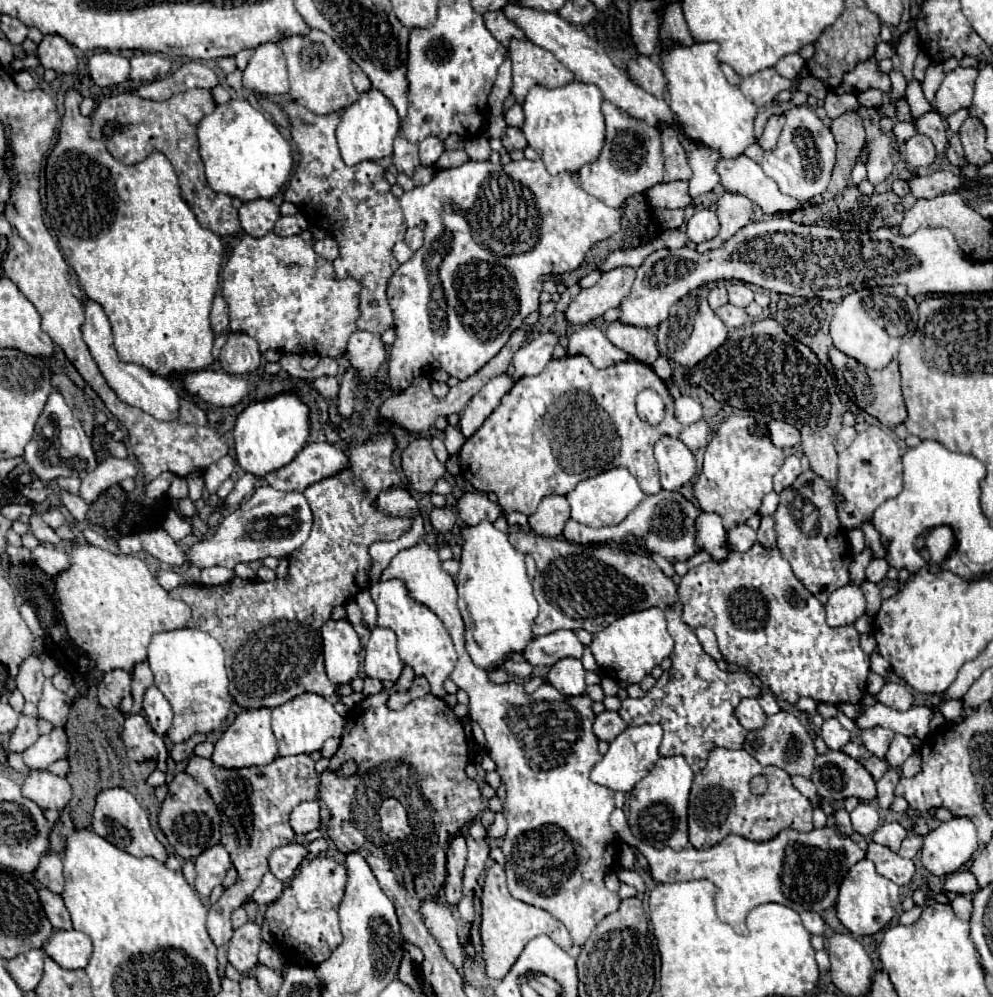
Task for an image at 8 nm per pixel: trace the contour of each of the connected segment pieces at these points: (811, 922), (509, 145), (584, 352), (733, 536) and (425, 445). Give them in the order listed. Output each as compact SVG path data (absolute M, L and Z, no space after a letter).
M803 912L803 914L801 914L801 920L803 920L803 926L805 926L811 934L823 936L825 922L823 922L823 918L821 918L817 912Z
M507 128L505 136L501 138L503 146L511 152L511 150L525 150L527 148L527 140L523 136L523 132L519 128Z
M583 326L581 330L573 332L569 336L569 346L567 346L567 354L569 356L587 356L593 366L597 368L609 368L613 364L619 364L619 362L625 362L629 360L629 356L613 346L609 342L609 338L595 326Z
M747 524L735 526L733 530L727 530L727 542L729 542L729 550L747 552L757 542L757 534Z
M415 438L401 454L401 468L417 492L429 494L439 478L445 476L445 466L435 458L429 438Z

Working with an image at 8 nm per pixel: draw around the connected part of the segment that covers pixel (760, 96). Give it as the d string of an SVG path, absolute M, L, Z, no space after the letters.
M765 68L757 74L751 74L747 78L741 80L741 92L745 94L745 98L749 98L755 106L767 106L773 102L773 98L787 90L791 86L791 82L783 76L779 76L775 72L775 68Z

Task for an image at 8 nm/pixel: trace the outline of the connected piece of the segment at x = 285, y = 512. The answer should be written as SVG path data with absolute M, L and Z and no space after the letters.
M259 486L251 498L243 500L241 506L219 520L211 538L203 538L193 544L187 552L187 564L197 568L209 566L227 566L233 568L239 562L255 562L267 556L287 558L293 550L297 550L307 538L313 524L311 508L307 498L301 492L281 492L271 486Z

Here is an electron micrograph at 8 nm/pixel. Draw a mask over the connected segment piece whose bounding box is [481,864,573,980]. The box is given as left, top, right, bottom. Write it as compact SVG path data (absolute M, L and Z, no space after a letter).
M493 864L487 870L481 904L483 904L483 920L481 920L483 958L487 962L487 976L493 980L503 980L505 974L515 964L515 960L519 958L519 954L523 952L525 944L539 934L547 934L563 950L569 950L573 946L571 934L559 920L555 920L549 912L535 908L531 904L525 904L509 894L507 882L505 882L505 868L501 864Z

